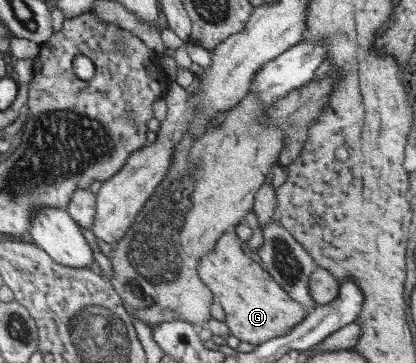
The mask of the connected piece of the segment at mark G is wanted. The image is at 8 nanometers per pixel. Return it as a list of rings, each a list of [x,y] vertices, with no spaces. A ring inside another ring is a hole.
[[[233,230],[220,237],[214,251],[200,259],[200,279],[208,283],[224,313],[231,335],[241,341],[260,345],[265,341],[280,337],[294,329],[307,317],[307,310],[298,303],[290,292],[278,283],[271,272],[262,266],[256,256],[242,247],[240,236]]]

